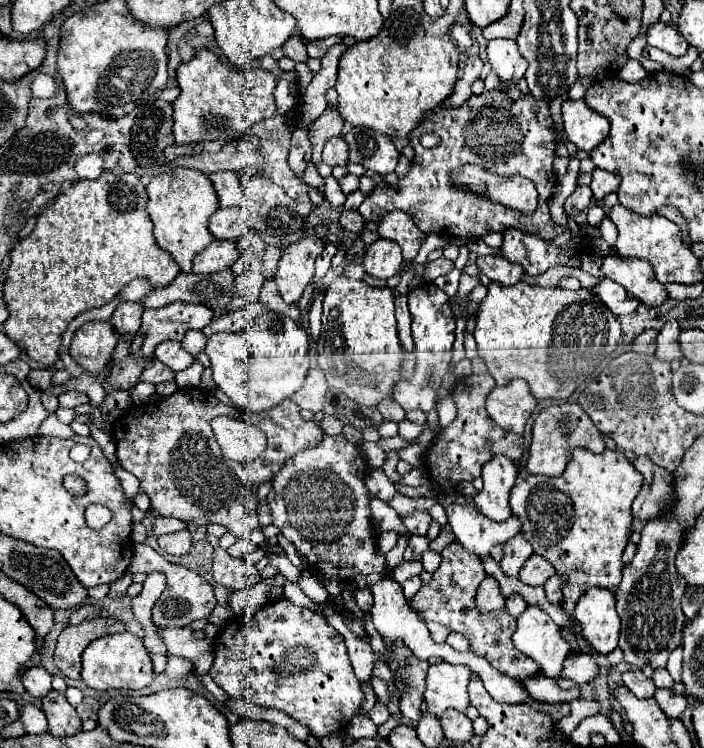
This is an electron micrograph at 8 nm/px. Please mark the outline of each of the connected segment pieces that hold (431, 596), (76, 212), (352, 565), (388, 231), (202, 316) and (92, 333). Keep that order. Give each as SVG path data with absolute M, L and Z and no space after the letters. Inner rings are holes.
M451 542L441 552L441 566L433 574L433 580L425 584L411 600L413 610L421 614L425 622L437 622L447 626L453 632L461 632L471 642L471 650L475 654L481 654L489 660L493 668L497 668L501 674L509 678L517 678L517 682L525 682L527 678L535 676L539 672L537 662L533 662L529 656L521 654L513 642L511 634L515 632L515 618L507 610L497 610L489 614L481 614L475 606L475 592L481 580L485 578L485 570L481 560L467 552L459 542Z
M103 172L97 180L79 180L59 194L53 208L37 216L33 232L11 250L11 264L5 282L5 304L9 318L5 334L21 346L35 362L51 366L59 360L61 334L69 322L91 308L107 304L133 278L147 278L151 286L163 288L181 272L169 252L161 250L153 236L153 222L147 212L147 192L135 174Z
M325 436L323 442L315 448L309 448L301 454L295 454L285 462L279 474L273 478L273 490L267 496L271 506L273 524L281 530L281 534L295 544L295 548L307 558L307 562L323 576L323 578L339 578L341 582L355 580L357 574L387 574L385 556L379 554L375 532L369 516L369 492L365 490L365 458L361 448L347 442L345 436Z
M389 212L379 220L379 236L393 240L401 246L403 258L413 260L425 240L425 232L421 232L415 222L401 212Z
M171 302L143 312L143 324L131 342L131 354L153 356L163 340L183 340L187 330L201 330L213 320L213 310L203 304Z
M87 322L75 332L69 354L85 372L101 374L109 364L117 342L119 338L107 322Z

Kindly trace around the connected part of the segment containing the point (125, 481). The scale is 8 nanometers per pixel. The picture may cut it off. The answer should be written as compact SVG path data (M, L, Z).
M113 466L113 468L115 468L115 474L119 476L119 480L121 480L121 484L123 484L125 496L127 496L129 500L133 500L135 494L139 492L139 480L137 480L133 474L129 474L129 472L125 472L123 468L119 468L119 466Z

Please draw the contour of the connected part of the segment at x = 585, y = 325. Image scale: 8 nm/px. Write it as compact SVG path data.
M491 282L487 298L479 306L477 326L473 332L477 340L477 352L485 360L489 374L497 382L497 386L505 386L515 378L527 380L531 392L537 400L567 400L581 382L585 382L595 366L607 358L619 344L621 326L587 288L579 290L563 290L563 288L541 288L529 286L525 282L517 282L513 286L497 286Z

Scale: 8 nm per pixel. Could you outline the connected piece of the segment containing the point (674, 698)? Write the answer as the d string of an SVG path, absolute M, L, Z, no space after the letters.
M659 688L655 692L655 700L657 700L659 708L665 712L665 716L669 716L669 718L679 718L683 714L683 710L687 708L685 698L681 698L681 694L675 694L673 690L667 690L667 688Z

